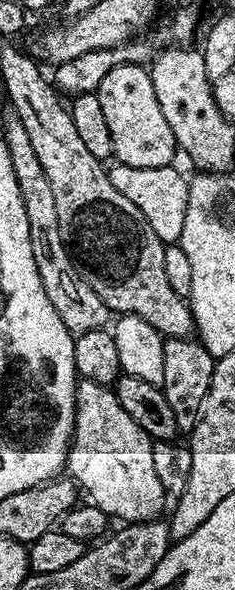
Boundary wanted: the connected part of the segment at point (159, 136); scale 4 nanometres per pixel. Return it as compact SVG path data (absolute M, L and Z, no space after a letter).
M127 64L112 68L104 80L100 80L97 91L100 108L104 108L104 120L108 123L108 132L112 136L113 157L123 166L132 168L164 168L175 161L174 154L179 153L178 142L164 120L164 111L156 100L156 88L152 88L150 71L142 64Z

